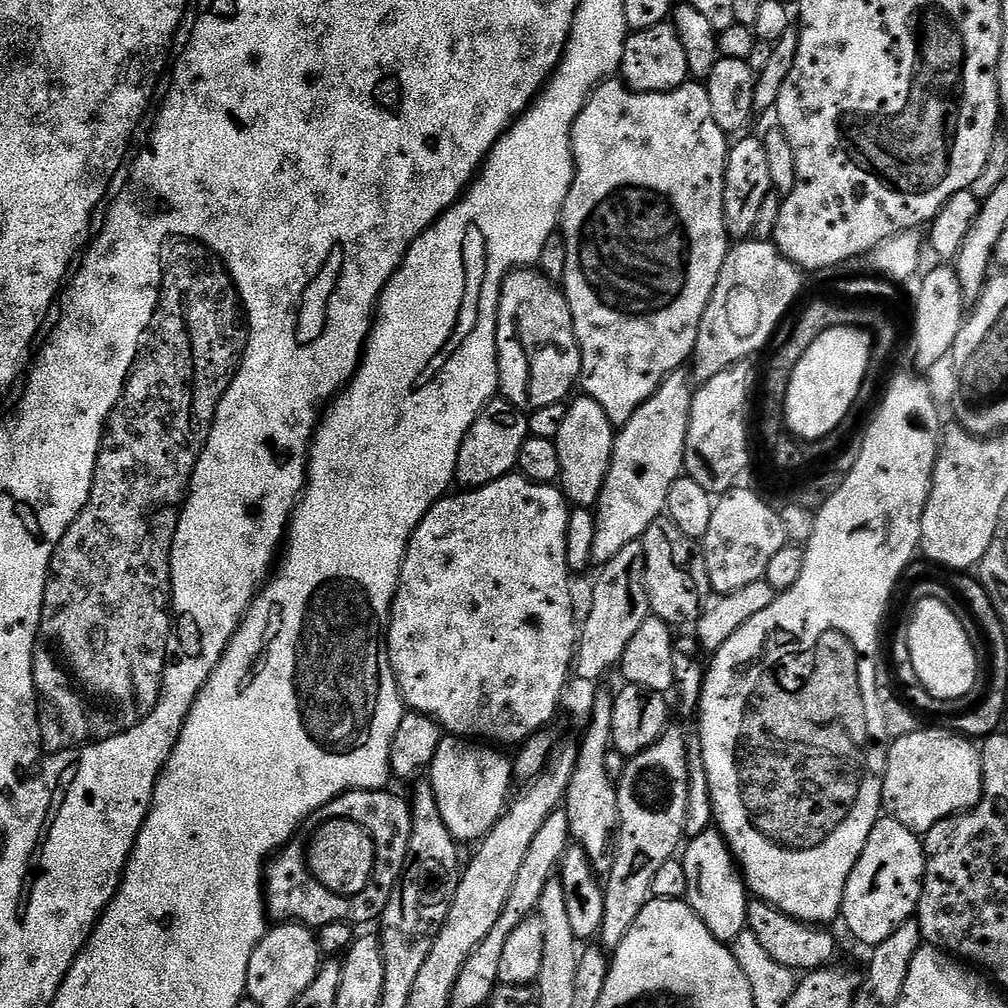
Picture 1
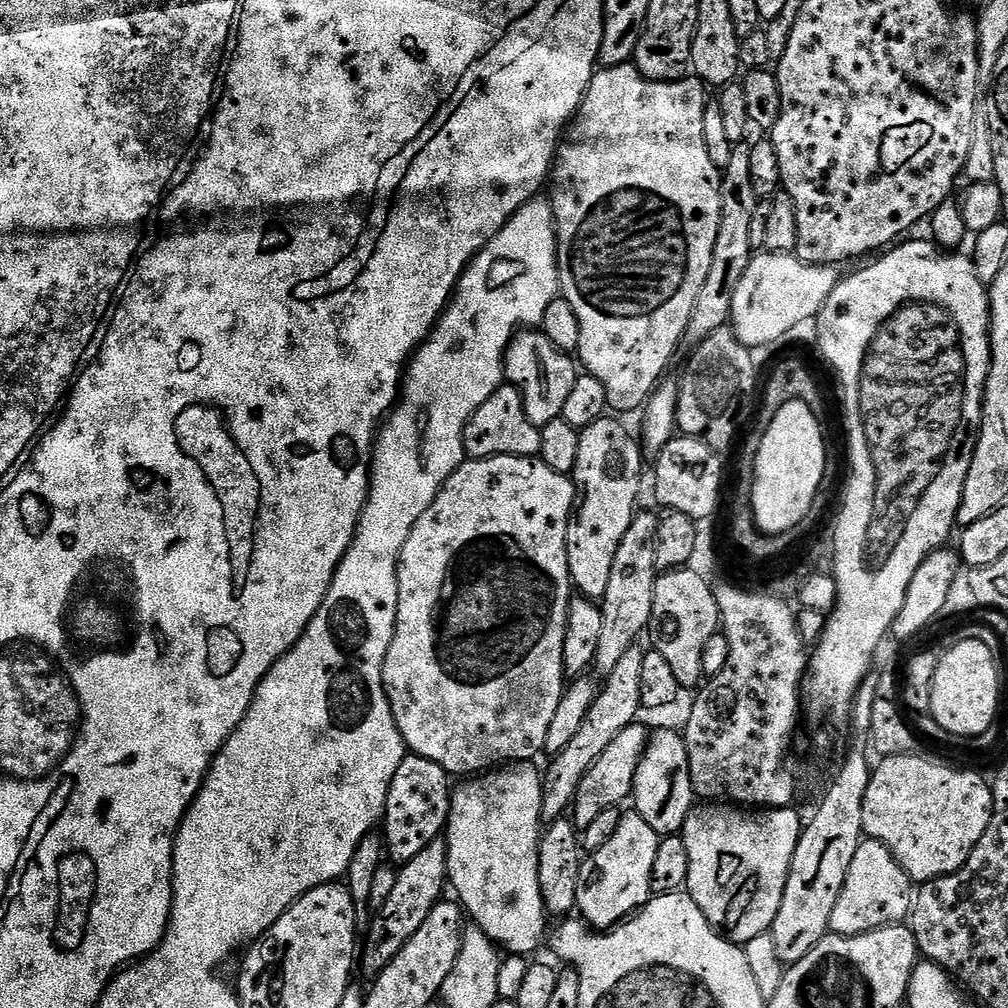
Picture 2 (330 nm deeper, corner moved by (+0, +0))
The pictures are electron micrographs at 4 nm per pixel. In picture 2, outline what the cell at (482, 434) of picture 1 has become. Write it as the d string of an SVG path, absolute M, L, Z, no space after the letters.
M503 383L466 422L464 431L464 454L469 460L485 460L495 456L530 456L539 457L542 438L540 429L526 418L526 406L519 388Z

